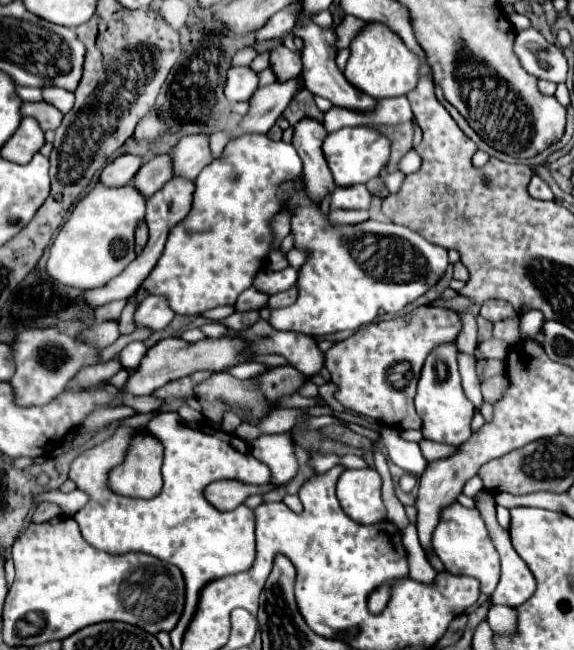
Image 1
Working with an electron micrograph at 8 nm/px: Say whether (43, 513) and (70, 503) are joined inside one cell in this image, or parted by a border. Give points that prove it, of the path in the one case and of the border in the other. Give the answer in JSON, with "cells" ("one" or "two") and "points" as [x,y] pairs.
{"cells":"two","points":[[36,504],[38,504],[38,502],[43,501],[58,504],[58,506],[60,506],[60,508],[62,508],[63,510],[63,515]]}

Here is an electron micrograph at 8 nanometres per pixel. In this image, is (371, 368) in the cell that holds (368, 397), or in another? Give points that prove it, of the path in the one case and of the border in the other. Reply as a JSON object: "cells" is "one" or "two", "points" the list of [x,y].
{"cells":"one","points":[[373,401],[377,381]]}

